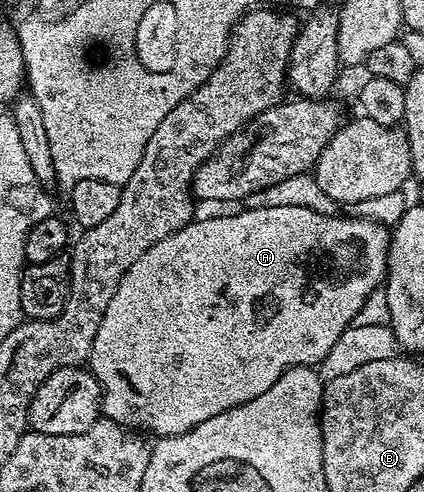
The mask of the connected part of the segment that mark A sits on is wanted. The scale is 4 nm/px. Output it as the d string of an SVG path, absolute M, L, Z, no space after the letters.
M310 207L241 209L237 217L228 213L225 217L204 217L201 221L200 218L194 219L182 227L182 231L166 235L162 243L154 243L154 247L150 247L146 255L134 259L130 271L122 275L118 291L114 291L114 299L106 303L102 324L98 326L98 335L94 335L87 359L90 372L100 384L100 403L107 420L126 425L133 431L149 429L156 433L157 438L173 437L198 427L198 423L206 423L206 419L214 419L214 415L222 415L222 411L230 411L235 405L258 399L258 395L262 395L262 391L270 391L270 387L274 387L274 383L278 383L280 376L288 369L299 365L319 366L320 361L326 359L330 347L338 343L338 335L342 335L342 331L352 324L354 315L362 311L362 303L366 303L369 295L383 286L388 276L390 229L387 225L351 215L320 215L318 211L310 211Z

